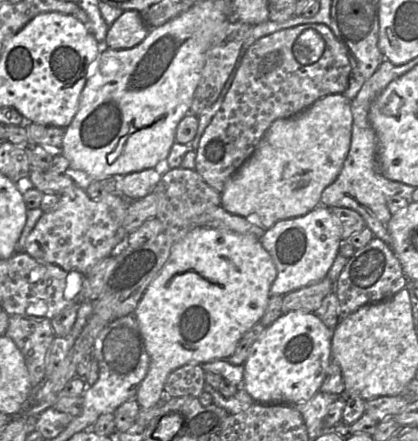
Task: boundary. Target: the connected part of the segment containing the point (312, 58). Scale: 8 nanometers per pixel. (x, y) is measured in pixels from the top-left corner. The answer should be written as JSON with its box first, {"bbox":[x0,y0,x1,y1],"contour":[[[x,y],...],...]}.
{"bbox":[195,24,350,193],"contour":[[[325,24],[297,25],[261,37],[246,51],[220,109],[202,134],[195,160],[196,172],[221,193],[228,179],[252,155],[273,121],[296,115],[326,95],[342,94],[348,86],[350,72],[345,48]]]}

